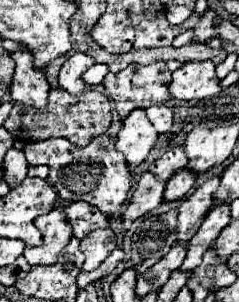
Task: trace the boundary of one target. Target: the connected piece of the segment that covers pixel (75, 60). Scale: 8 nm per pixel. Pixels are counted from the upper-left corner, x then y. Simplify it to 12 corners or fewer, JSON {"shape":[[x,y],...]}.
{"shape":[[74,53],[58,73],[60,88],[72,95],[94,90],[103,84],[88,85],[82,73],[92,67],[90,55]]}

